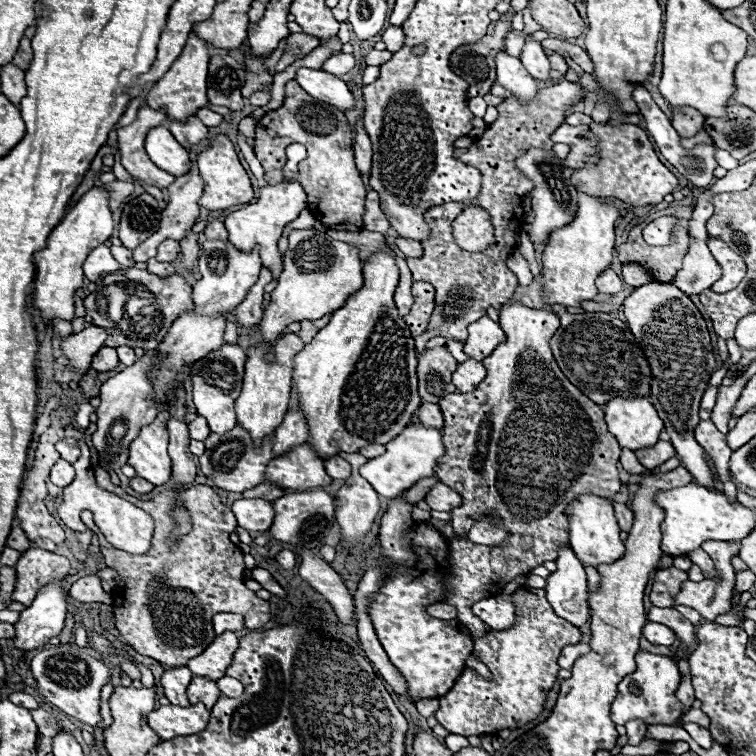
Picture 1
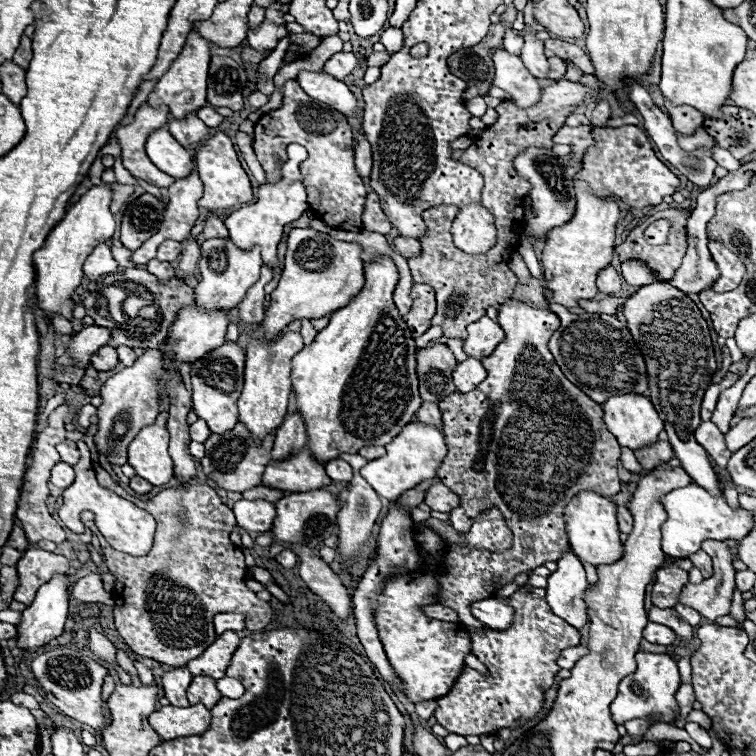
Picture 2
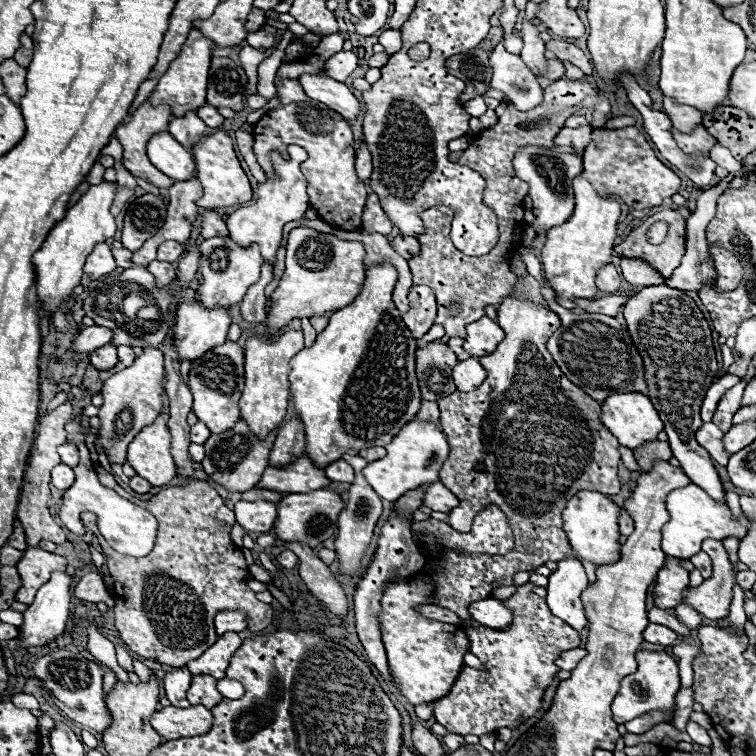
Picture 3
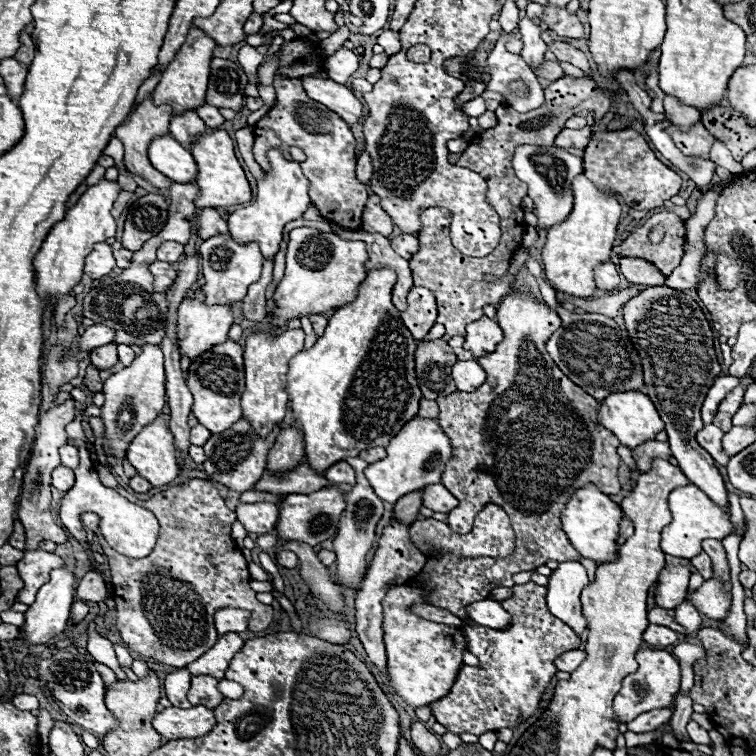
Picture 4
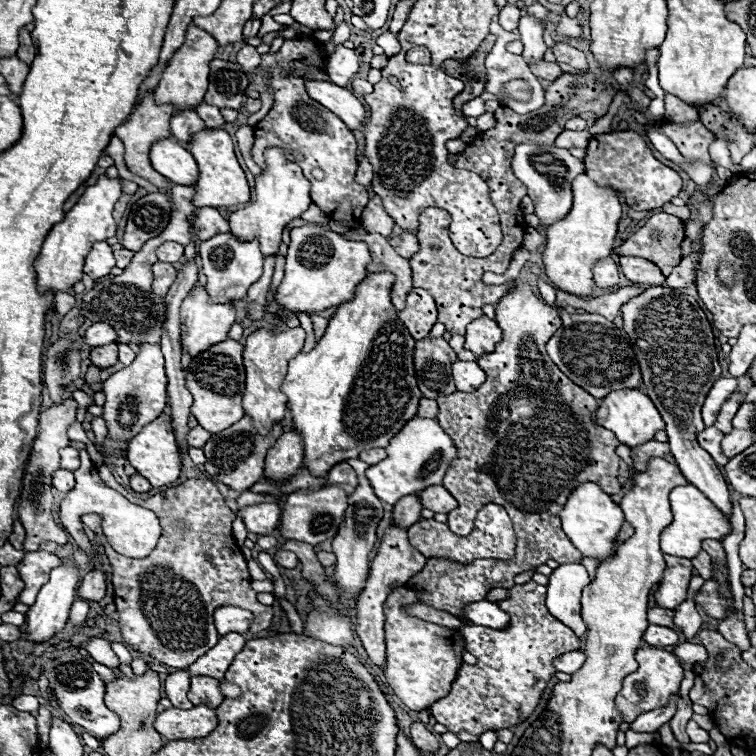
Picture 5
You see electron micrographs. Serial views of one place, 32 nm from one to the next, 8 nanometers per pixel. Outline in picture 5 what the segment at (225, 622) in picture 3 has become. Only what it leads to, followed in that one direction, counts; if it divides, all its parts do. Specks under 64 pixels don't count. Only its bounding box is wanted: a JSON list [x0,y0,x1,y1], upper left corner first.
[214,606,252,636]

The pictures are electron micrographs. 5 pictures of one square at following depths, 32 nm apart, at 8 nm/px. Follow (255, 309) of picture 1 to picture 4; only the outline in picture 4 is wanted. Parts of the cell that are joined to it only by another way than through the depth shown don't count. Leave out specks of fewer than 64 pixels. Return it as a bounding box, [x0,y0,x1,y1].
[242,260,272,322]

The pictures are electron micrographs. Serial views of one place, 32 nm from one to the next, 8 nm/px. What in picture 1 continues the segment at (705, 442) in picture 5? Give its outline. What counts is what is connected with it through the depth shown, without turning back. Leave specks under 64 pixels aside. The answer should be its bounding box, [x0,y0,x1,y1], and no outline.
[694,420,736,502]

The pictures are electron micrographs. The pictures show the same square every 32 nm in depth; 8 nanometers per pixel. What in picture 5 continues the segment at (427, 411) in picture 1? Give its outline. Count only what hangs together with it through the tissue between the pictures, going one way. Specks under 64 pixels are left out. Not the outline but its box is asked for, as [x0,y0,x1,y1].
[418,398,438,418]

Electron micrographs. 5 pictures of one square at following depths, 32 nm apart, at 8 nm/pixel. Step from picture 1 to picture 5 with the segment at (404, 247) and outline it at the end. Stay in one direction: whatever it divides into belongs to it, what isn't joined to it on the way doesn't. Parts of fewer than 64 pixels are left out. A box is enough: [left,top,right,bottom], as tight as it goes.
[390,232,418,258]

